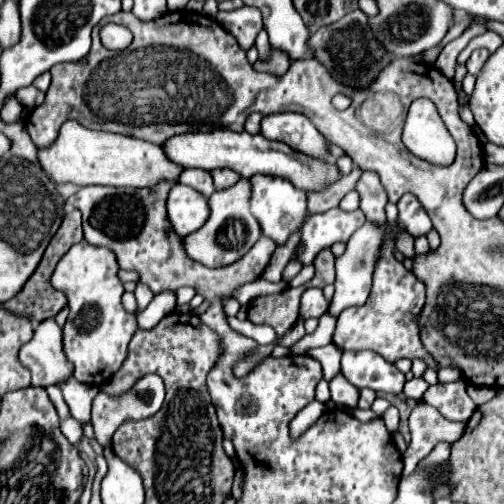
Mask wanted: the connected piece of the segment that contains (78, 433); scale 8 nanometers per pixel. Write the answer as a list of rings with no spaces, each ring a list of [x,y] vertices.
[[[64,419],[60,427],[62,427],[62,433],[70,439],[72,445],[78,445],[80,443],[80,439],[82,439],[82,425],[78,425],[78,421]]]

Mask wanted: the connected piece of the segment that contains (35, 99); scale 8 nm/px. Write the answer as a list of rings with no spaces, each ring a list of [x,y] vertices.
[[[28,85],[28,87],[22,87],[16,91],[16,99],[24,107],[38,107],[44,101],[44,93],[40,93],[34,85]]]

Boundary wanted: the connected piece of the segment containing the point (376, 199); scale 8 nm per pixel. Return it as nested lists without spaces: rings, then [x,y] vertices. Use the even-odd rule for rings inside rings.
[[[364,171],[356,184],[356,191],[360,193],[360,209],[364,211],[366,219],[372,223],[384,223],[384,207],[388,203],[388,197],[380,183],[380,177],[374,171]]]

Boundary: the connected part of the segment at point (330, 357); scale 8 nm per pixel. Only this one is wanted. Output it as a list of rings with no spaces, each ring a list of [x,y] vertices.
[[[326,345],[326,347],[318,347],[318,349],[310,349],[308,355],[312,355],[314,359],[318,359],[322,363],[324,369],[324,379],[330,381],[340,373],[340,355],[342,351],[336,345]]]

